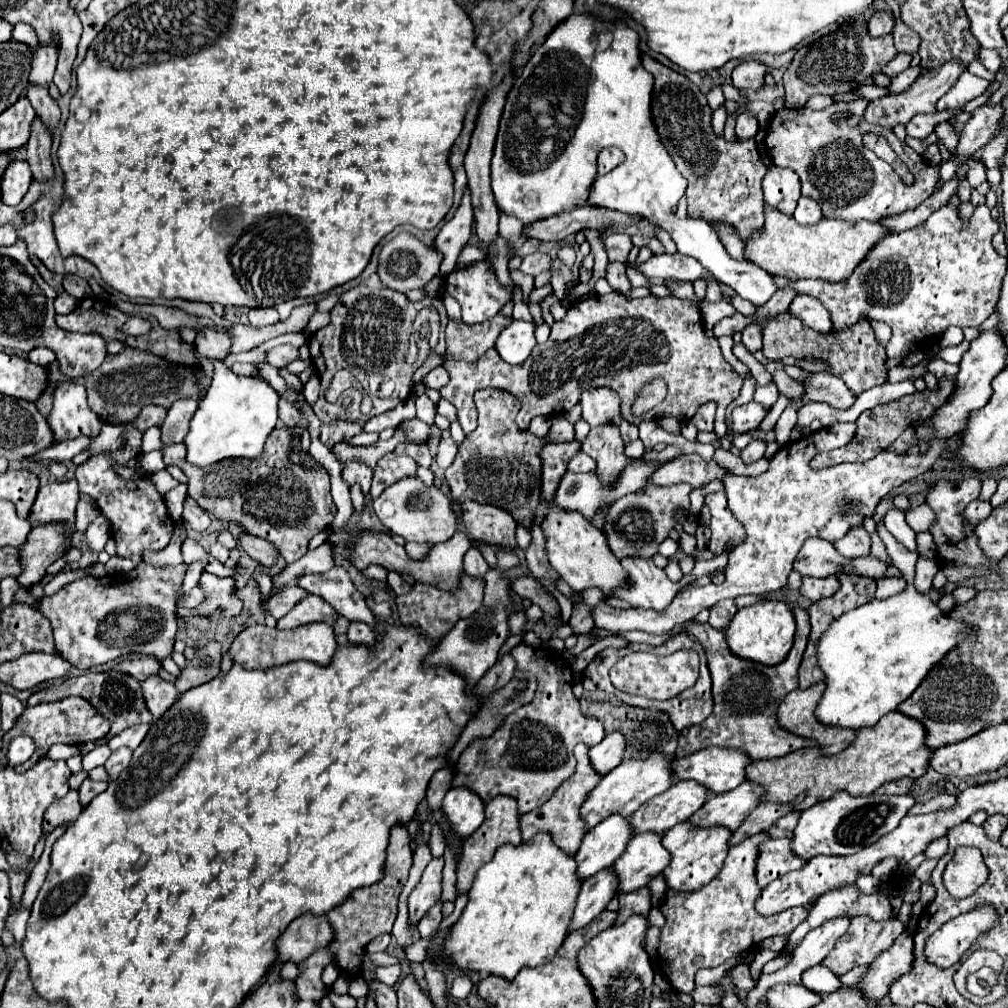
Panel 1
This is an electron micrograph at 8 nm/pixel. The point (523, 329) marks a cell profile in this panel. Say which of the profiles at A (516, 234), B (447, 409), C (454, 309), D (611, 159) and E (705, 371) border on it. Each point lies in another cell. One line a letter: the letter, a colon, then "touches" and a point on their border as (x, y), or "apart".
A: apart
B: apart
C: apart
D: apart
E: touches (508, 362)

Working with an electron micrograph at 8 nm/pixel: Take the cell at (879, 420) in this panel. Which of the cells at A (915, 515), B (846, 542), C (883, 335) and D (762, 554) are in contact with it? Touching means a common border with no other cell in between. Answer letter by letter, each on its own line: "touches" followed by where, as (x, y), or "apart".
A: apart
B: apart
C: apart
D: touches (840, 462)

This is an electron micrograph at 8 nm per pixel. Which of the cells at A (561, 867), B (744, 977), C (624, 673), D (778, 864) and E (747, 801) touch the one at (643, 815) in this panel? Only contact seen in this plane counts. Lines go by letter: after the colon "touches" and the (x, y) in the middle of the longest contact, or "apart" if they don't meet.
A: apart
B: apart
C: apart
D: apart
E: touches (699, 807)

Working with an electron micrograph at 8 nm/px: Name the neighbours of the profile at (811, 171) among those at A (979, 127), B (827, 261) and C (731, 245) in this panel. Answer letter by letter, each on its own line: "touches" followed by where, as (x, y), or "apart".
A: touches (938, 174)
B: touches (851, 223)
C: apart

